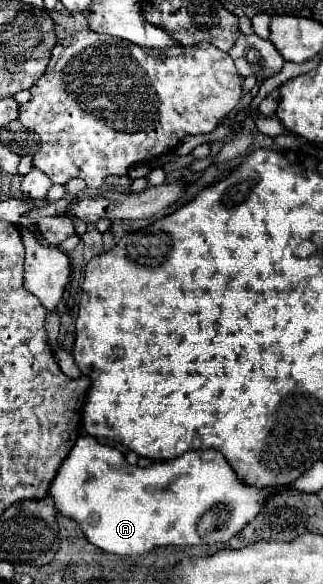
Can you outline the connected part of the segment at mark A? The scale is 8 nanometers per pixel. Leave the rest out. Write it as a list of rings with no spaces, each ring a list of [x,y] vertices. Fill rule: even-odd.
[[[81,436],[77,438],[73,450],[69,452],[67,460],[61,464],[53,484],[51,484],[51,490],[49,494],[53,496],[55,504],[57,504],[57,510],[63,514],[63,516],[69,516],[73,518],[85,538],[95,544],[97,548],[101,548],[103,552],[111,552],[111,554],[119,554],[119,556],[133,556],[133,554],[147,554],[151,552],[153,548],[159,548],[159,546],[191,546],[191,544],[217,544],[217,542],[229,542],[231,538],[235,538],[247,524],[251,524],[255,520],[255,516],[261,512],[261,508],[265,506],[265,500],[275,494],[277,488],[275,486],[269,486],[269,488],[257,488],[257,486],[251,486],[251,484],[245,484],[233,468],[229,468],[229,462],[225,460],[225,456],[219,452],[219,450],[213,450],[213,448],[203,448],[203,450],[189,450],[185,454],[181,454],[179,458],[173,458],[173,460],[167,460],[167,462],[157,462],[157,464],[151,464],[147,468],[139,468],[139,466],[131,466],[127,464],[125,456],[117,450],[117,448],[109,448],[109,446],[103,446],[99,444],[95,438],[91,436]]]

